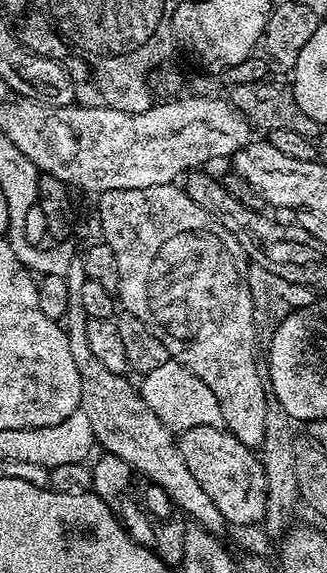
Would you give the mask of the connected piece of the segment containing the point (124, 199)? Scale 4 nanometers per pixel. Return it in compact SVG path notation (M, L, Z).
M181 185L153 186L109 190L101 199L102 211L98 222L102 225L101 237L116 252L116 268L120 272L117 301L125 313L140 320L164 344L173 361L184 364L208 388L220 404L225 429L240 444L251 448L262 445L264 436L264 388L256 376L259 355L254 355L254 305L250 286L246 282L248 261L243 243L233 230L223 226L186 195Z

